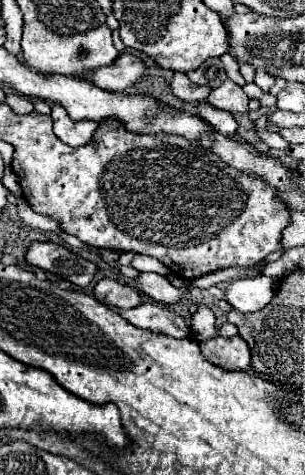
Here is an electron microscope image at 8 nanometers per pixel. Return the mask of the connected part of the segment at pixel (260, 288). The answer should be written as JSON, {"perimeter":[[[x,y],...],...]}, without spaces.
{"perimeter":[[[262,274],[254,278],[240,278],[226,288],[224,300],[238,312],[258,312],[272,300],[274,286],[276,280]]]}

